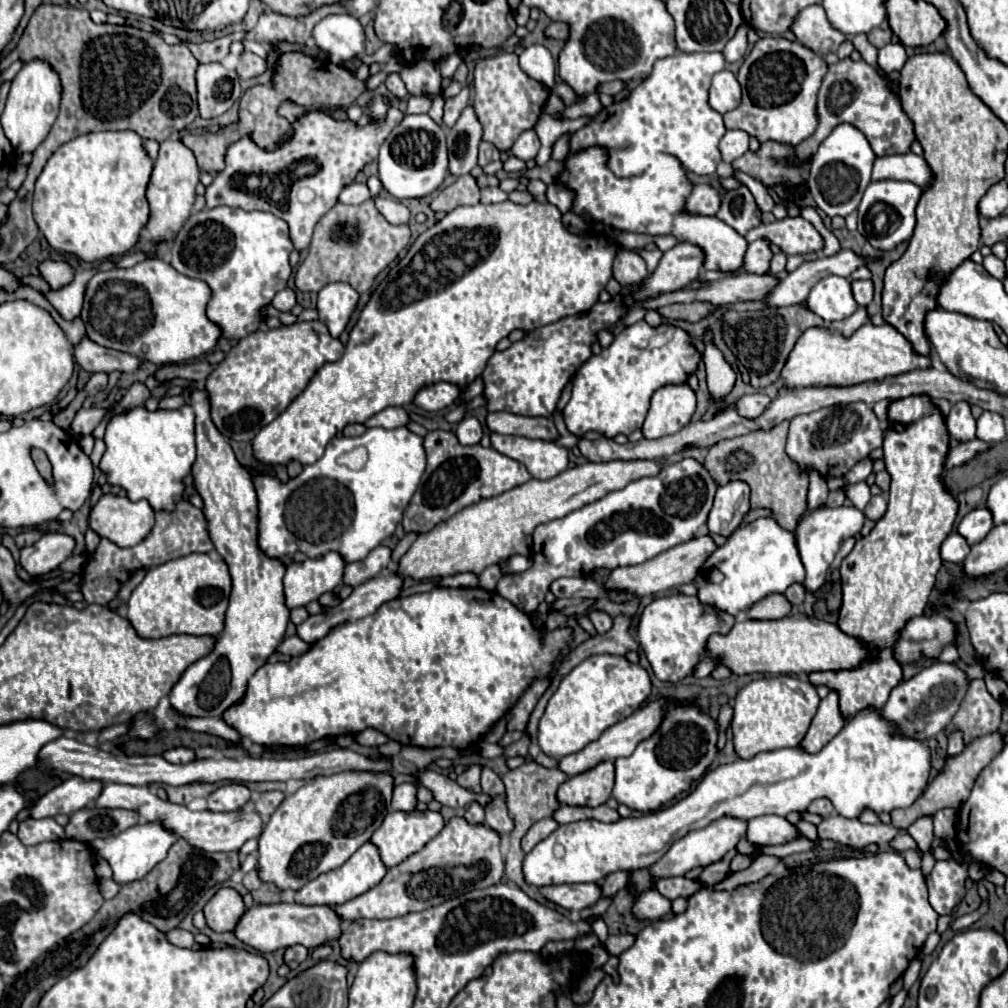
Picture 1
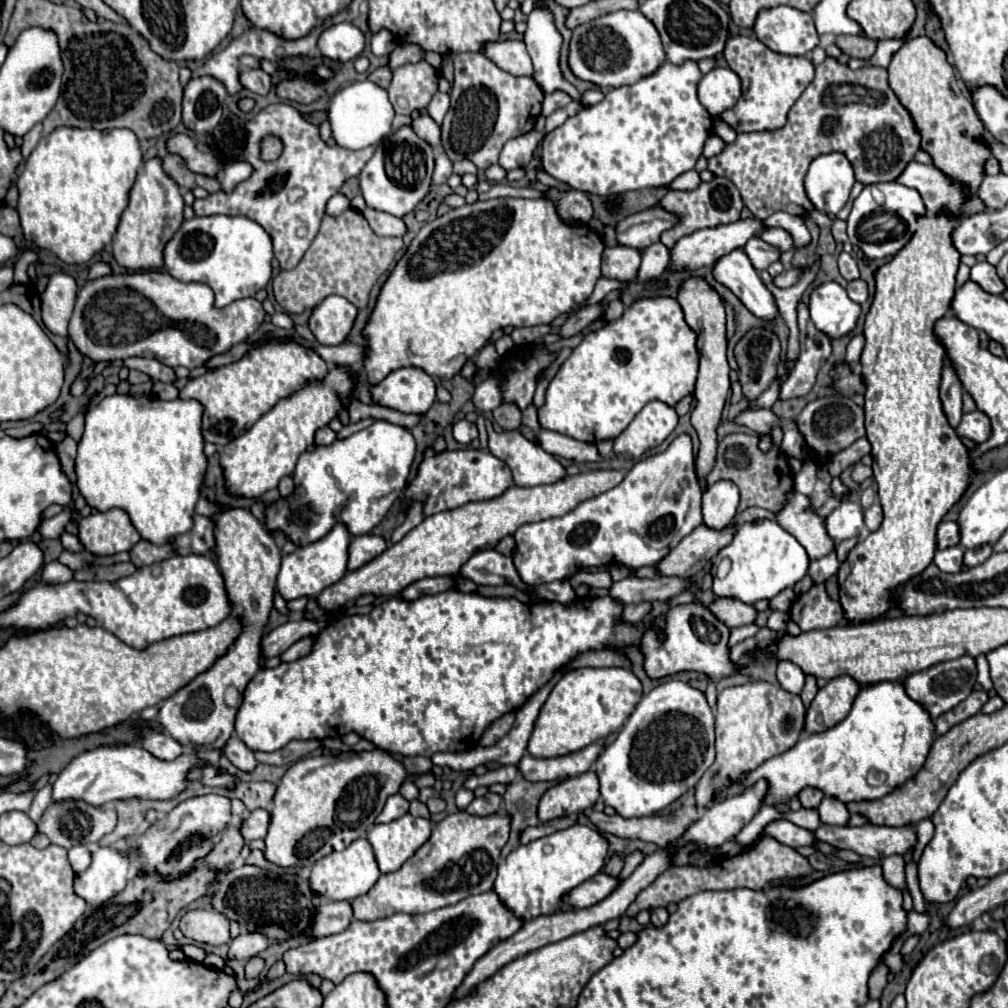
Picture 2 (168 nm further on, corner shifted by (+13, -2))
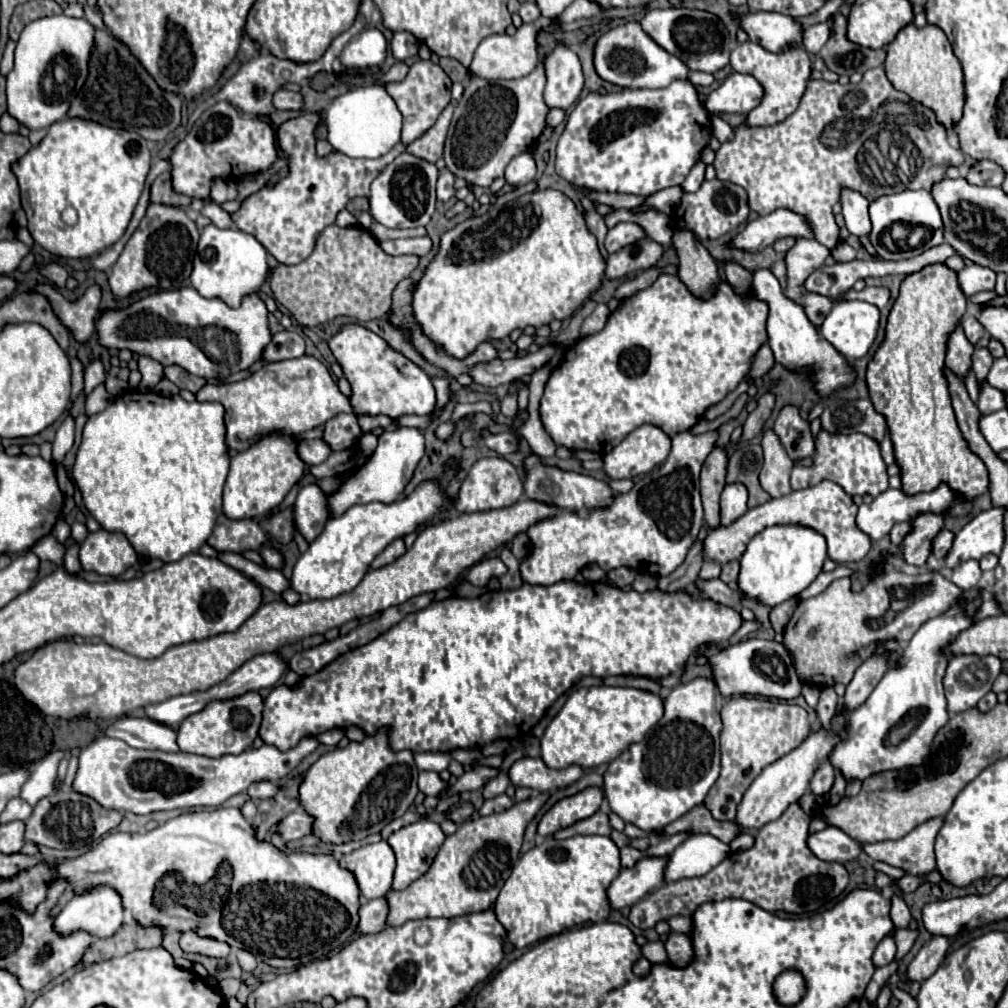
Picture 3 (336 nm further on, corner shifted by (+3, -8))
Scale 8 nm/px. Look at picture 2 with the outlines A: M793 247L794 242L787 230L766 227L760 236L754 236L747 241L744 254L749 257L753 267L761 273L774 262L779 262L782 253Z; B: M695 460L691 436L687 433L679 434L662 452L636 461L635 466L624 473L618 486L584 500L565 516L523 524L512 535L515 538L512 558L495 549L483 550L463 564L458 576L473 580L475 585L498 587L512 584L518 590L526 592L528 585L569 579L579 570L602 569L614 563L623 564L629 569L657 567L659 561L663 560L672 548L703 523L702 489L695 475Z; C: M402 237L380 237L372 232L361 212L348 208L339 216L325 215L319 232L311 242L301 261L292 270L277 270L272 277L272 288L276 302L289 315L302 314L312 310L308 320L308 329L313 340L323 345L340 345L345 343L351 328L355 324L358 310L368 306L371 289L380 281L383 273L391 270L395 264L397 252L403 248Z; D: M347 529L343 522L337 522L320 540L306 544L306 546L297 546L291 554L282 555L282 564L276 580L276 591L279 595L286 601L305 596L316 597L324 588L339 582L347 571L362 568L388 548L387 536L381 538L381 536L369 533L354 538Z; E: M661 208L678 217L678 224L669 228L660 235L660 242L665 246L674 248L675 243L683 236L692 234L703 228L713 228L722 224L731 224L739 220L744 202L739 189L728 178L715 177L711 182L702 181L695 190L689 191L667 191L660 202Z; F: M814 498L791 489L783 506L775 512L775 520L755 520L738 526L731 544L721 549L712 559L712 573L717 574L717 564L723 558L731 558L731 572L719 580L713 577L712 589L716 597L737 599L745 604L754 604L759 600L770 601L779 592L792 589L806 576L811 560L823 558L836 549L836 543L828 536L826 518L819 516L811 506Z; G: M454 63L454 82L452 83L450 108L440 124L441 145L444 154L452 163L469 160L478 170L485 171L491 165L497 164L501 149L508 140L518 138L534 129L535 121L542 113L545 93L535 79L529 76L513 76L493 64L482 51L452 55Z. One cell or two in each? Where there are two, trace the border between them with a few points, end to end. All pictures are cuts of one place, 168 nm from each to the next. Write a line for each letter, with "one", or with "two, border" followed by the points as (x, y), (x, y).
A: two, border (759, 236), (776, 247), (781, 253)
B: two, border (512, 558), (514, 569), (520, 579), (527, 585)
C: two, border (358, 309), (345, 297), (328, 295), (313, 310)
D: two, border (353, 537), (347, 548), (348, 570)
E: one
F: two, border (776, 523), (797, 540), (810, 560)
G: one

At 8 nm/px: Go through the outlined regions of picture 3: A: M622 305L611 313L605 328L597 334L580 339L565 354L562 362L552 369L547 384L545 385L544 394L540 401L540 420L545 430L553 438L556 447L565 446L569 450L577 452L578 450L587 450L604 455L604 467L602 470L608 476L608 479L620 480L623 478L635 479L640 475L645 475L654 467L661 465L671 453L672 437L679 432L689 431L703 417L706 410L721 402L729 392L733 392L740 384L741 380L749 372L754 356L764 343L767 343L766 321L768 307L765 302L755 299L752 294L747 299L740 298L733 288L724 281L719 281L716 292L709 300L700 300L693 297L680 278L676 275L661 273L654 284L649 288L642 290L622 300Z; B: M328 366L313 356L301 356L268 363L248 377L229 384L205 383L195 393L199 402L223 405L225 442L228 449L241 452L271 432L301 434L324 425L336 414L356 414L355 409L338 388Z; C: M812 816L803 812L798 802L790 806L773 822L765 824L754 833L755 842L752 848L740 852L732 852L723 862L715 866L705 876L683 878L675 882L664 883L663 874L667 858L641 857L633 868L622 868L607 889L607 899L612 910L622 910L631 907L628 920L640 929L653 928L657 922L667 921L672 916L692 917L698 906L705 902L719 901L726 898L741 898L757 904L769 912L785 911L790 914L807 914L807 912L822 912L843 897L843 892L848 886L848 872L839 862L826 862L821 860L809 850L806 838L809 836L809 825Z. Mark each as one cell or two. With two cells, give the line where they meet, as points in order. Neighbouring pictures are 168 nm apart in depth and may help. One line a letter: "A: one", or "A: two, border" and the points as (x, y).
A: two, border (671, 437), (658, 425), (643, 423), (635, 427), (604, 455)
B: one
C: two, border (663, 884), (648, 892), (631, 907)

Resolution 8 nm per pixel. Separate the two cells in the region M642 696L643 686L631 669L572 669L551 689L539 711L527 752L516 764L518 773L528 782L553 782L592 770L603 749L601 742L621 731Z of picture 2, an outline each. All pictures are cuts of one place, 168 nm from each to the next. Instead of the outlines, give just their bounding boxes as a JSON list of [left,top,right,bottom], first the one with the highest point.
[[527,667,643,758],[516,742,602,782]]

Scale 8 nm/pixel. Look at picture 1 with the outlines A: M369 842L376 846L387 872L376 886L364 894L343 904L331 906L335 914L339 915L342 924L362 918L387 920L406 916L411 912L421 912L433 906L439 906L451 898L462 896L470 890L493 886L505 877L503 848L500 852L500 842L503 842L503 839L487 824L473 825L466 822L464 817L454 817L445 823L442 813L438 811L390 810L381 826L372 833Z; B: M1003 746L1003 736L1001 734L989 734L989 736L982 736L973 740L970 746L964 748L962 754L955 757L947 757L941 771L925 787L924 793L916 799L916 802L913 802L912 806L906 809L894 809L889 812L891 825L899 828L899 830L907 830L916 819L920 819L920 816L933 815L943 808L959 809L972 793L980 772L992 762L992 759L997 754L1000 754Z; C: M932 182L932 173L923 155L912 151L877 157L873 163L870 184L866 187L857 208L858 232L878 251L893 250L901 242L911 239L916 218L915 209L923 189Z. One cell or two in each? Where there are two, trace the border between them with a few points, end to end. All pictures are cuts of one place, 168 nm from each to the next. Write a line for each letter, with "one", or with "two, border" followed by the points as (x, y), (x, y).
A: two, border (445, 823), (437, 834), (420, 849), (387, 869)
B: one
C: two, border (871, 181), (887, 178), (907, 180), (915, 183), (922, 189)

